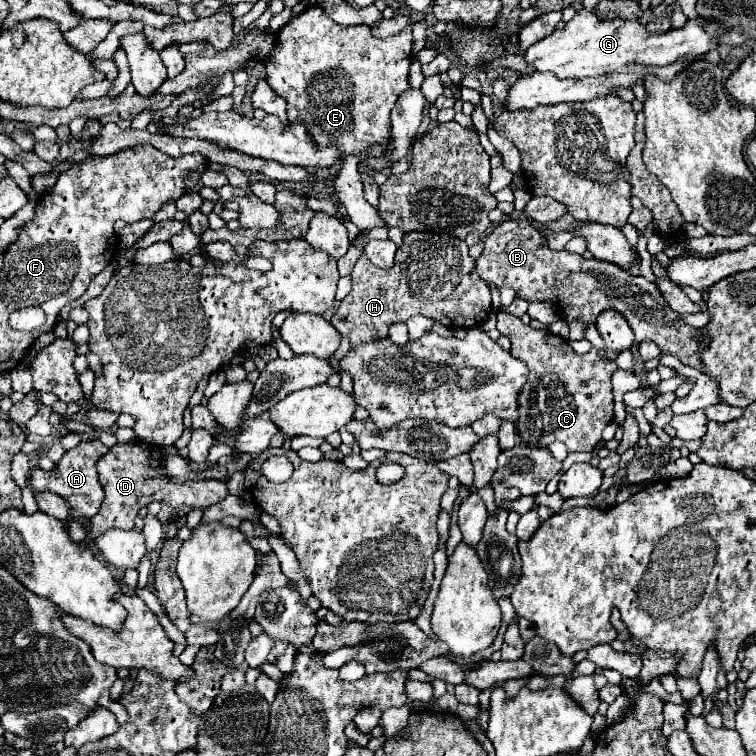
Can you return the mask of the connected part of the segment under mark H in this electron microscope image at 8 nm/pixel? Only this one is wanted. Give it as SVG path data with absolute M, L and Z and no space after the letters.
M405 232L403 244L401 248L397 248L395 264L391 268L377 270L377 266L373 266L369 258L361 256L349 278L353 288L331 316L331 324L339 330L341 336L347 336L351 340L351 346L387 338L387 330L391 324L405 322L415 314L427 316L447 328L471 328L479 326L491 310L489 286L475 274L475 260L469 256L469 246L465 244L465 240L451 238L445 234Z

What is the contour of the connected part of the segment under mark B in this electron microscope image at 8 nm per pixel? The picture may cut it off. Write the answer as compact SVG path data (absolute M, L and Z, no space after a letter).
M508 218L491 226L485 238L485 250L477 260L477 274L487 284L517 290L519 298L527 302L557 304L559 316L567 324L577 318L593 324L603 310L613 308L627 318L637 342L649 338L661 346L661 352L673 354L685 366L699 370L699 342L707 342L705 328L691 328L685 324L683 318L667 306L663 294L659 294L659 288L653 282L645 280L643 276L635 278L611 262L597 258L585 260L583 256L567 250L549 250L547 240L531 226L527 218Z

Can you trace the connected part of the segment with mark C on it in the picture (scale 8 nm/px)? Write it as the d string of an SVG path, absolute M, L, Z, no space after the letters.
M497 312L497 330L511 340L511 356L519 358L529 368L529 380L519 394L519 434L525 442L539 442L541 446L559 440L569 452L593 452L601 440L601 432L613 422L613 392L611 376L617 370L613 360L591 348L579 356L567 340L547 332L525 326L521 318Z

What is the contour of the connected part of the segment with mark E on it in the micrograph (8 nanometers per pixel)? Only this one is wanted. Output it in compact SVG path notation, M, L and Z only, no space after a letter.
M309 6L277 32L275 50L265 64L267 82L287 100L287 118L291 122L303 122L319 146L335 142L345 156L365 152L371 144L387 144L391 128L389 112L399 94L409 90L407 74L411 64L411 30L413 24L403 28L399 34L381 40L371 36L369 26L345 28L327 18L321 6Z

